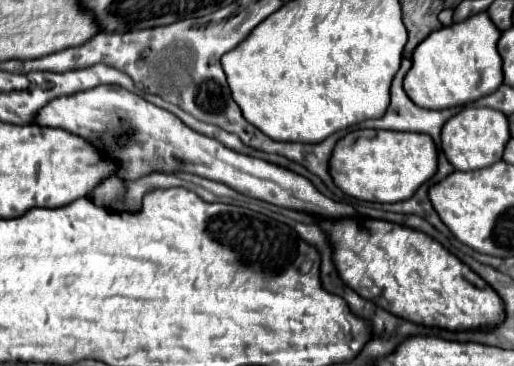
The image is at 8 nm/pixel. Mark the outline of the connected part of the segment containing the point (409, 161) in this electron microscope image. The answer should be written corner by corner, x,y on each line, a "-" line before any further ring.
356,130
348,132
334,148
330,158
330,174
334,184
366,202
402,202
428,182
438,170
438,150
428,134
406,134
388,130

